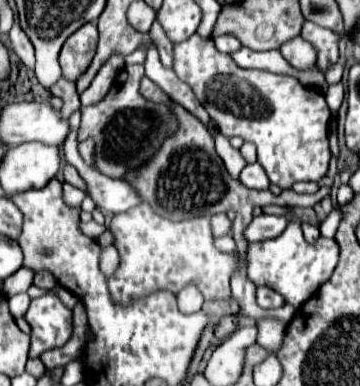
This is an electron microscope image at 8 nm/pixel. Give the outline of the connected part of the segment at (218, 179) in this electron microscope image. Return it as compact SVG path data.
M142 79L140 85L140 93L150 99L150 101L166 101L168 105L174 105L174 113L178 113L178 121L182 121L182 129L178 129L178 133L174 137L170 137L170 141L166 141L166 145L162 145L162 149L158 151L158 157L154 161L150 161L150 167L146 169L136 169L134 173L126 175L126 181L130 181L138 193L142 193L142 199L156 211L162 213L164 217L170 219L186 219L186 217L210 217L216 213L226 213L228 209L236 209L238 217L236 217L236 245L238 245L238 269L234 271L230 285L232 285L232 293L240 303L240 309L244 315L250 315L252 319L260 319L260 317L278 317L282 321L290 321L294 317L294 307L284 305L284 317L280 315L278 309L272 311L264 311L258 309L256 305L256 287L254 283L246 277L246 251L248 251L248 241L244 239L244 235L240 235L246 225L250 225L252 221L252 207L254 205L268 205L268 203L276 203L276 205L292 205L292 207L314 207L318 201L322 201L330 189L328 187L320 187L320 191L312 193L312 195L296 195L294 191L284 191L280 197L274 197L270 191L254 191L254 189L246 189L242 183L236 183L230 179L222 159L216 155L214 151L214 139L210 137L206 125L202 125L194 115L190 115L186 109L182 109L180 105L172 103L150 79Z

